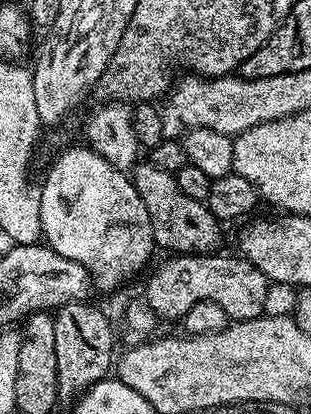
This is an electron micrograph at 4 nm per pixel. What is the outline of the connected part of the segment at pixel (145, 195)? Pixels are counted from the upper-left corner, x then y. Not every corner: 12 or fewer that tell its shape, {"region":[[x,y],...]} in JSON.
{"region":[[139,161],[132,178],[166,253],[210,253],[223,229],[177,178]]}

